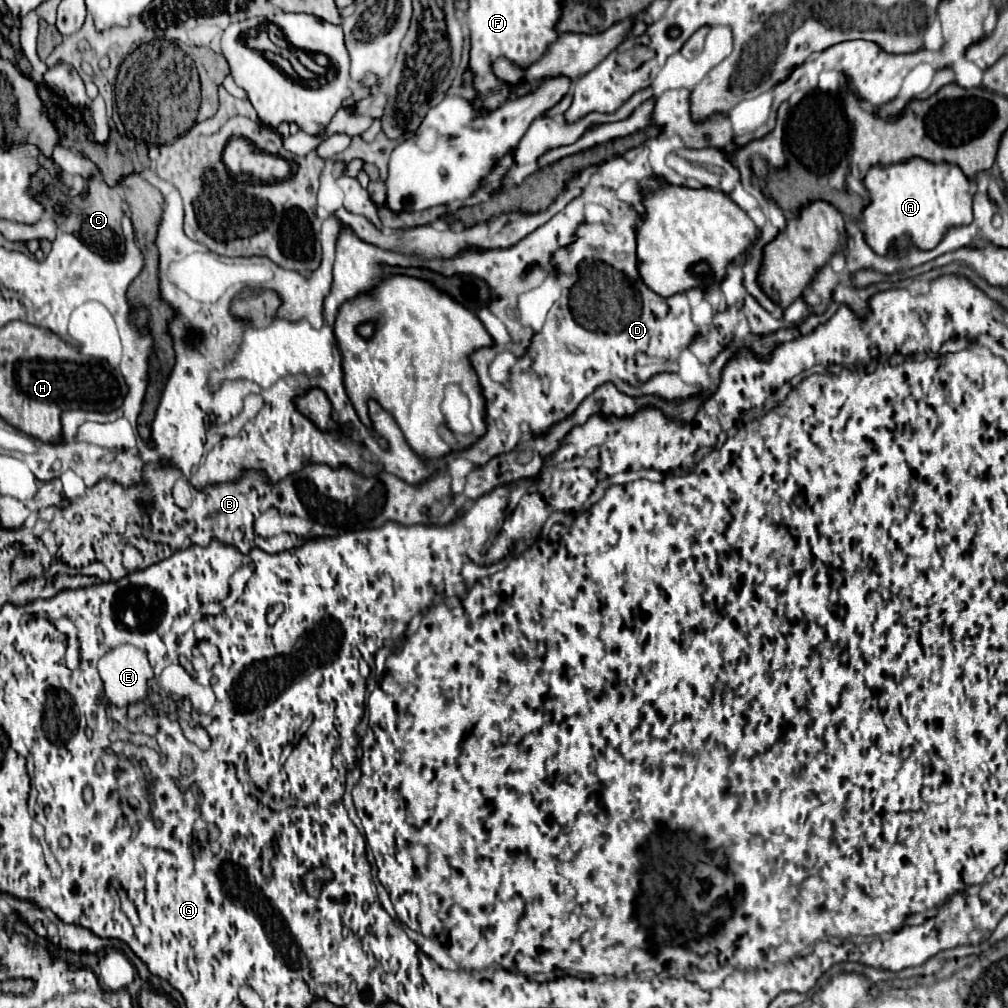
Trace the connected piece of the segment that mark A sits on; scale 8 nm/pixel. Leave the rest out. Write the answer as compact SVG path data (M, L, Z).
M912 157L902 163L892 163L892 165L874 165L864 177L864 189L868 193L870 203L862 209L860 223L862 223L862 235L864 241L878 253L886 255L888 247L904 233L912 237L912 243L918 249L934 249L944 233L950 227L956 225L968 225L972 223L972 183L970 179L960 171L960 167L952 163L930 163L920 157Z

